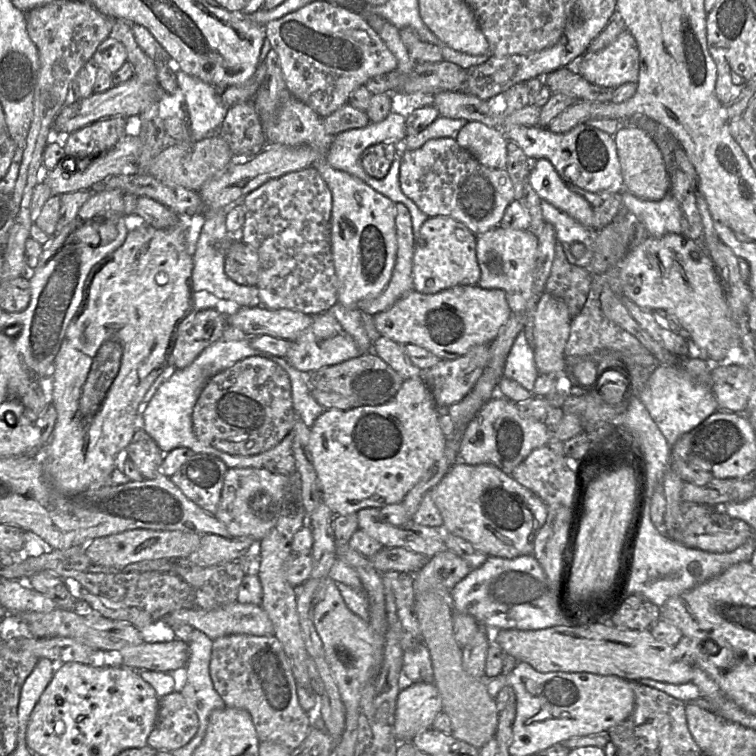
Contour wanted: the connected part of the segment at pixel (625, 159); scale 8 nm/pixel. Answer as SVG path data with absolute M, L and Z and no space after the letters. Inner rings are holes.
M627 121L620 124L613 138L620 162L624 191L645 200L661 200L670 190L669 168L650 134L642 127L631 125L630 121Z

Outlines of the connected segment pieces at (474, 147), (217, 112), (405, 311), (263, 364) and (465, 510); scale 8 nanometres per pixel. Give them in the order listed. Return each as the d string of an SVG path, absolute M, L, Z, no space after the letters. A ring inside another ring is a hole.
M468 121L458 132L456 141L482 165L506 169L508 140L501 129Z
M177 70L176 77L185 97L193 141L216 134L229 108L222 102L221 91L180 70Z
M476 285L454 286L436 294L422 294L412 289L389 309L374 315L374 325L382 337L401 345L415 345L430 351L440 359L456 359L471 348L489 344L507 322L511 310L506 294L500 289L483 289Z
M261 356L240 360L210 378L192 413L193 431L199 441L240 456L273 449L289 435L297 420L288 374L277 363Z
M456 462L439 483L430 490L446 530L473 545L487 556L513 559L522 555L533 555L534 538L547 519L546 504L532 491L511 476L490 464L468 465Z

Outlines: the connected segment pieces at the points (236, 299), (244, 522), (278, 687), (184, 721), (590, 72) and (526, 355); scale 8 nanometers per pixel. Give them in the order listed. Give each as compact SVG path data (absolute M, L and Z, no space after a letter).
M218 210L214 213L206 213L200 233L200 237L197 243L197 246L194 249L193 256L193 271L191 277L191 287L193 292L198 292L205 290L217 298L224 300L228 305L232 307L256 307L260 306L261 302L258 296L258 290L256 286L249 285L239 285L233 282L230 278L228 278L224 272L225 267L225 250L226 250L226 238L230 238L230 236L238 236L238 235L230 235L227 232L225 219L226 219L227 210Z
M228 468L215 517L226 526L232 537L251 537L260 542L276 524L287 482L288 476L271 473L265 468Z
M234 634L215 639L212 644L210 675L226 707L244 709L250 713L260 742L282 744L293 751L308 735L311 729L309 714L299 704L297 682L291 665L283 645L274 635Z
M180 691L160 699L156 724L148 736L147 745L170 752L185 746L195 736L199 720Z
M629 31L622 32L610 45L595 53L585 53L575 69L590 83L614 89L627 82L638 82L640 55Z
M522 330L515 338L507 355L503 376L518 382L532 393L538 375L533 349Z

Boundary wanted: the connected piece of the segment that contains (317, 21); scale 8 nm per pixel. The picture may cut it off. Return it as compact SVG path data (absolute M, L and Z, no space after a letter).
M314 1L270 21L265 38L279 57L293 97L327 117L348 103L350 94L375 76L395 71L397 59L365 17L328 1Z

